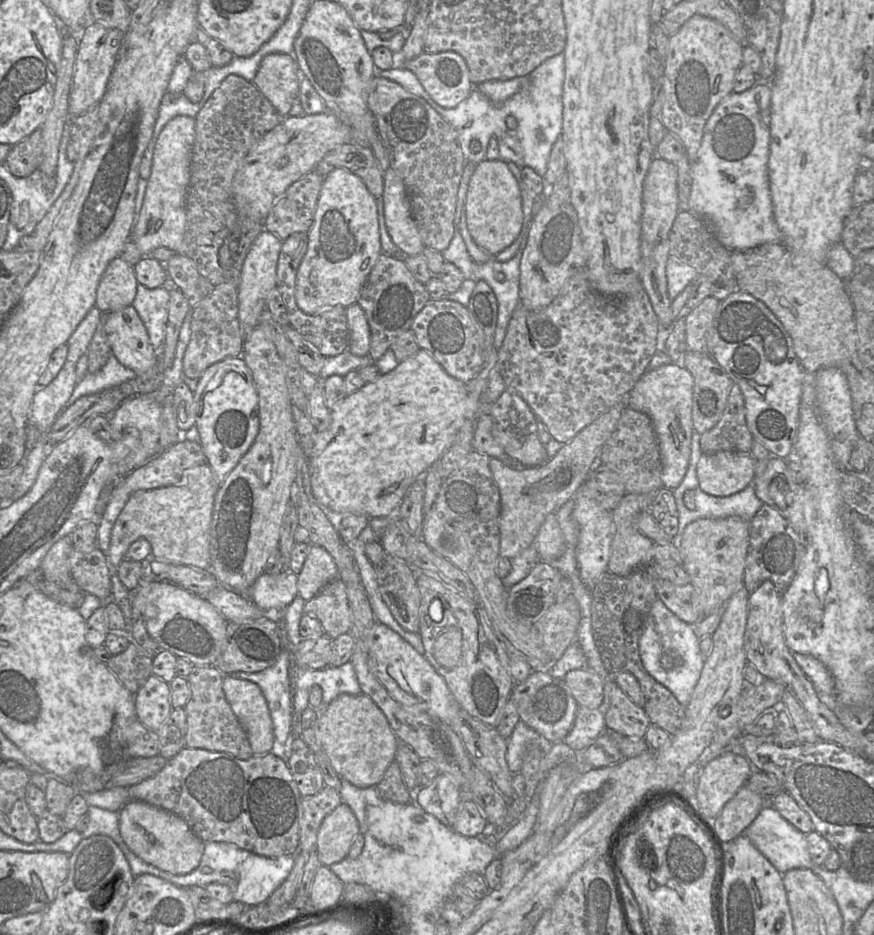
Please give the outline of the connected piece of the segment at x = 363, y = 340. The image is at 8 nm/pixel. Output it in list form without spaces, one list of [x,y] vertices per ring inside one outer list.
[[[355,303],[346,309],[349,330],[348,351],[355,356],[366,356],[370,351],[371,332],[365,312]]]

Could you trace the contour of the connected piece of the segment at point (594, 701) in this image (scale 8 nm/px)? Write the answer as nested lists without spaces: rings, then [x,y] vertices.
[[[589,668],[567,672],[564,682],[579,706],[597,709],[603,701],[603,679]]]

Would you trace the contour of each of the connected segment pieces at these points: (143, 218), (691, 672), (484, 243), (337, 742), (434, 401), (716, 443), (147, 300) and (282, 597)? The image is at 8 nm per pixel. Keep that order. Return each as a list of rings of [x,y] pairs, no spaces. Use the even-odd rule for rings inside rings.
[[[176,116],[163,128],[154,148],[151,175],[147,179],[144,202],[132,237],[143,257],[159,247],[184,254],[186,194],[191,177],[191,154],[195,141],[195,118]]]
[[[660,599],[654,601],[638,642],[640,658],[648,674],[665,686],[685,708],[704,666],[699,642],[692,625],[680,620]]]
[[[484,159],[475,166],[466,193],[465,215],[472,239],[490,256],[506,249],[518,237],[523,222],[522,198],[505,161]]]
[[[363,693],[359,695],[340,694],[328,706],[317,710],[316,739],[338,776],[359,788],[375,787],[383,778],[389,764],[394,761],[400,743],[384,713],[368,695]]]
[[[419,349],[391,372],[347,395],[330,411],[331,424],[328,429],[316,433],[309,460],[315,499],[340,516],[358,514],[368,518],[393,518],[414,481],[423,477],[442,457],[467,420],[480,416],[480,402],[469,397],[465,383],[445,372],[426,350]]]
[[[733,383],[720,420],[700,437],[702,452],[750,453],[753,440],[746,423],[743,394],[739,386]]]
[[[171,282],[149,289],[138,283],[133,307],[143,321],[150,342],[155,350],[160,350],[165,339],[169,314],[170,291],[177,288]]]
[[[282,571],[276,576],[260,575],[247,597],[265,613],[284,612],[298,595],[298,575]]]

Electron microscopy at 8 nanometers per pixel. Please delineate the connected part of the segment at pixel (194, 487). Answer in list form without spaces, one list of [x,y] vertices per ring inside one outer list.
[[[204,463],[186,469],[175,485],[132,493],[112,528],[109,564],[117,568],[129,546],[143,538],[150,543],[151,554],[158,562],[209,569],[210,526],[219,487],[211,467]]]

